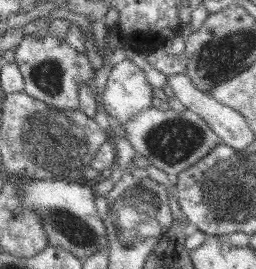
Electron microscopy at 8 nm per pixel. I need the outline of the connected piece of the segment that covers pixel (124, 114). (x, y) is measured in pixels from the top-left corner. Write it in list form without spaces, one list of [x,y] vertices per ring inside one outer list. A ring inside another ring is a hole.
[[[122,60],[108,73],[102,104],[106,114],[121,125],[144,109],[152,109],[151,86],[142,70],[130,60]]]

